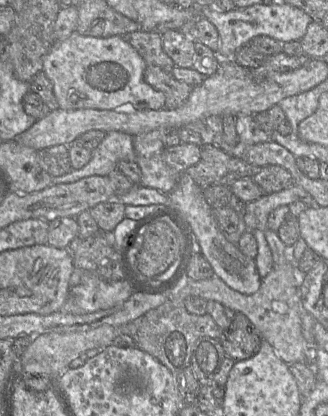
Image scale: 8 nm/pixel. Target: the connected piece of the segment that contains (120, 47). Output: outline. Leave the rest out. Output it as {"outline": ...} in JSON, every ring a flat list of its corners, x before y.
{"outline":[[73,32,67,38,55,41,43,61,43,72,51,80,58,107,65,110,99,109,131,113,159,110,165,107,165,95,144,81,146,65,134,47,121,36,92,37]]}

